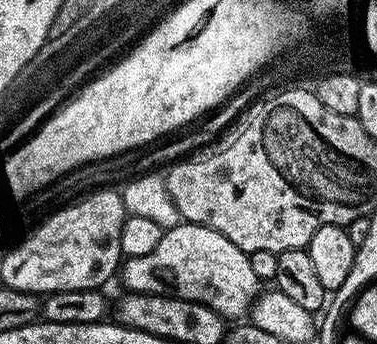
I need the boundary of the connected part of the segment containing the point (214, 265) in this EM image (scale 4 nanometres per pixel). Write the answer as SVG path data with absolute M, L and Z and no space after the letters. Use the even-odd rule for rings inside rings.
M183 221L164 232L158 249L146 257L127 257L118 271L118 279L125 283L129 292L150 295L162 278L168 279L171 290L179 299L189 299L195 303L214 309L225 320L236 321L239 315L247 316L258 294L258 280L254 269L250 269L249 252L238 249L222 233L197 223Z

